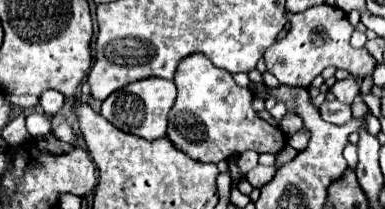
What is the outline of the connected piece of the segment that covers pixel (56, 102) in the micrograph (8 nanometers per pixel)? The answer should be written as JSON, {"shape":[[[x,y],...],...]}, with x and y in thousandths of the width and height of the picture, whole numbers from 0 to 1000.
{"shape":[[[122,431],[122,440],[112,440],[112,459],[101,459],[101,498],[106,498],[112,536],[138,545],[138,555],[164,517],[164,488],[169,488],[169,459],[148,431]]]}

